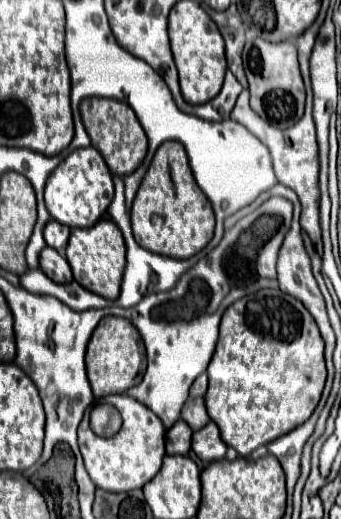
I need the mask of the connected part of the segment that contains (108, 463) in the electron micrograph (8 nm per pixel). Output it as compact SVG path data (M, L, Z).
M128 394L120 396L106 396L104 402L116 406L116 410L122 414L122 428L112 438L98 438L90 430L90 410L86 410L80 426L78 426L78 446L84 456L86 472L90 474L92 482L98 488L104 488L108 492L124 492L124 490L136 490L142 488L148 480L156 476L156 472L162 466L164 458L164 426L162 420L144 404L130 398Z

